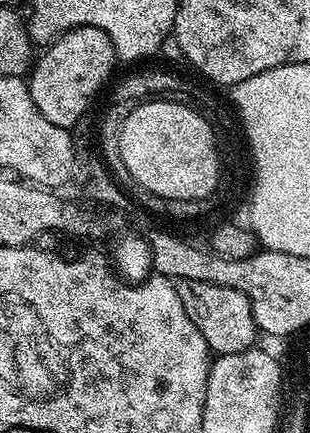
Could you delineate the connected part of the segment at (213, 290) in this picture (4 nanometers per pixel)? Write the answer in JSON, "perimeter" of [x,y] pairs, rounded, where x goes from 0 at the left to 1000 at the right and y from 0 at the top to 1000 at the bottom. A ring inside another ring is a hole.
{"perimeter":[[[590,647],[571,658],[568,672],[587,693],[587,707],[600,711],[600,725],[613,730],[613,739],[626,739],[639,767],[652,767],[687,820],[781,813],[829,797],[832,755],[813,734],[813,707],[800,700],[800,686],[768,674],[768,665],[639,647]]]}

